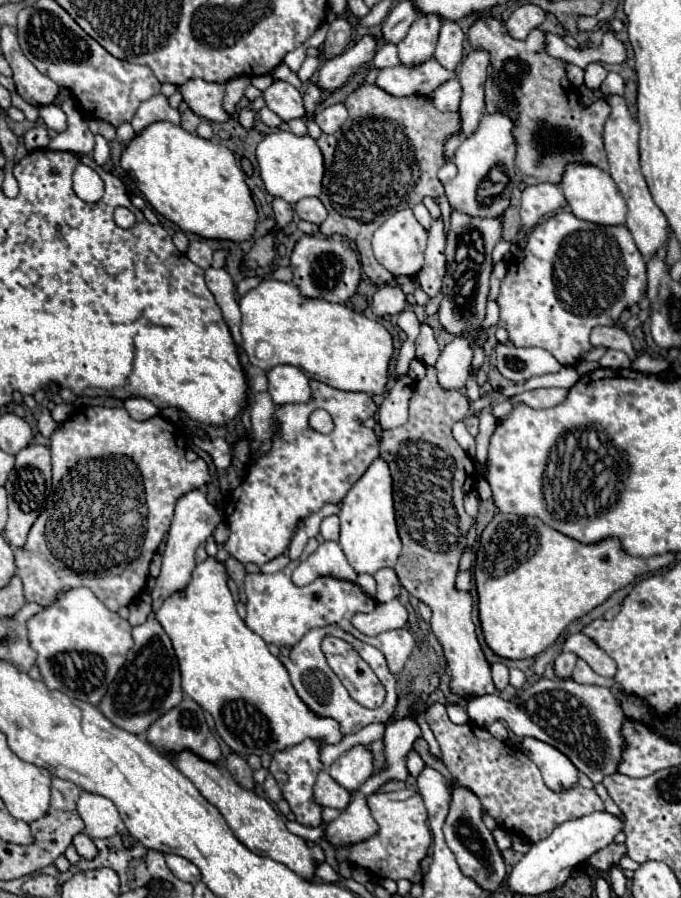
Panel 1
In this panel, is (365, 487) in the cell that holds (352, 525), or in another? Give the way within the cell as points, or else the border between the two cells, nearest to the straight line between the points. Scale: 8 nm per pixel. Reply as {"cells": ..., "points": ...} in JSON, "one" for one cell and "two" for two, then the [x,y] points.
{"cells":"one","points":[[362,507]]}

